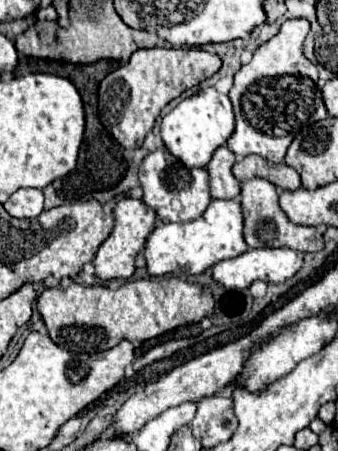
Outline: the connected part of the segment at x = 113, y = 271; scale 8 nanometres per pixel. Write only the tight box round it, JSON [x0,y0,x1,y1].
[94,197,156,279]

